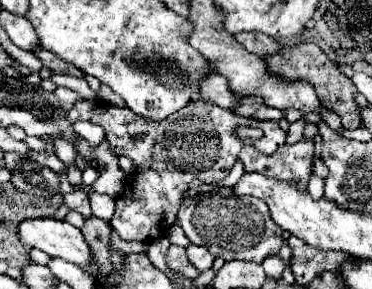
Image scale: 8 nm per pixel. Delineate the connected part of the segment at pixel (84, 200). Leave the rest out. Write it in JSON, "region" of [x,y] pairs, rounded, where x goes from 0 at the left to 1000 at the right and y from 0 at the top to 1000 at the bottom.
{"region":[[[204,654],[204,661],[183,668],[183,675],[172,682],[172,702],[177,702],[194,730],[210,730],[220,751],[237,751],[237,744],[242,744],[237,675],[231,675],[220,654]]]}

